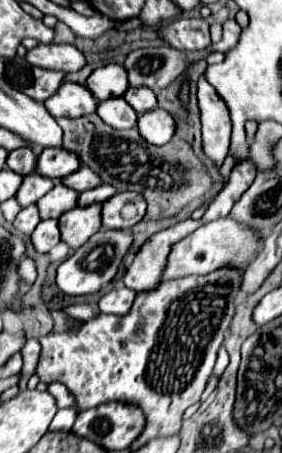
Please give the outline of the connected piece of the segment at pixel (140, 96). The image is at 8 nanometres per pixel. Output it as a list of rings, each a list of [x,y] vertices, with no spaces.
[[[130,87],[124,95],[124,99],[136,109],[136,113],[146,113],[158,107],[156,93],[150,87]]]

